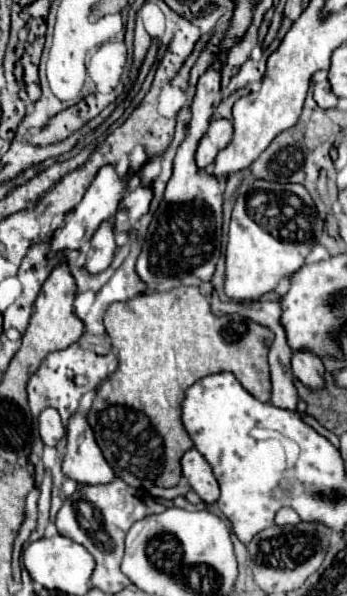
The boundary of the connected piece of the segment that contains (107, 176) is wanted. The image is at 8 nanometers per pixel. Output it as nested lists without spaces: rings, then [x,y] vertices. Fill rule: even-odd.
[[[105,165],[105,167],[97,173],[97,177],[93,179],[93,183],[91,183],[91,187],[87,189],[83,201],[75,207],[73,215],[65,221],[61,233],[51,241],[51,249],[49,249],[49,253],[47,253],[47,259],[53,259],[53,257],[55,257],[57,253],[61,253],[61,251],[71,251],[71,249],[81,251],[83,245],[85,245],[87,241],[91,241],[91,237],[93,237],[93,233],[99,229],[99,225],[101,225],[103,221],[111,219],[111,217],[117,213],[117,205],[119,205],[119,201],[123,199],[125,191],[127,191],[127,183],[129,183],[129,177],[121,177],[113,165]]]

